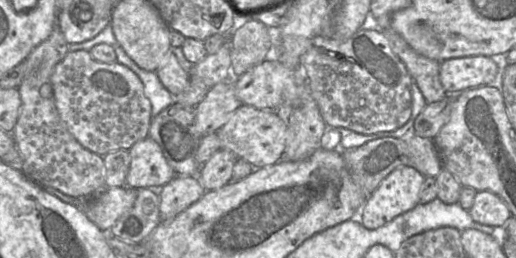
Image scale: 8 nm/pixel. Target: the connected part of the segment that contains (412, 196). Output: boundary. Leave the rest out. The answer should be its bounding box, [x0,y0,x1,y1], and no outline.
[361,166,425,229]

